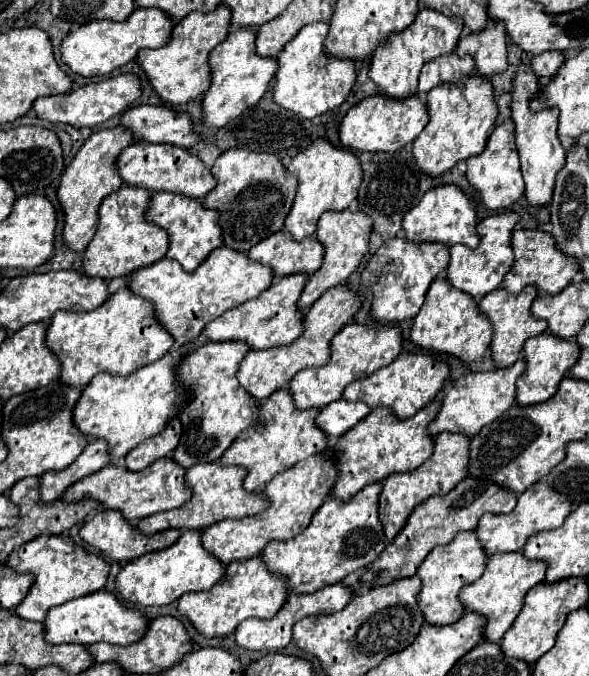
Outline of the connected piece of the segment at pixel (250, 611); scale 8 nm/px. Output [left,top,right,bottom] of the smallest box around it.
[177,557,287,639]

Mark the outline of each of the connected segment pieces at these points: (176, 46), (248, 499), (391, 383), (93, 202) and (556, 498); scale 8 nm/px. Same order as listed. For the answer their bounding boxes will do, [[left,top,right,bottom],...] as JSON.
[[135,5,229,105],[137,463,267,535],[341,353,449,421],[57,127,133,253],[475,481,571,557]]

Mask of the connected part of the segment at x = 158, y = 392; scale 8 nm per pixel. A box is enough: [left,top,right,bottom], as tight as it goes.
[73,337,205,463]

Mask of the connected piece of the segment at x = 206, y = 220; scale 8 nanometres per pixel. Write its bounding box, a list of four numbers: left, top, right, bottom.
[145,193,221,271]

